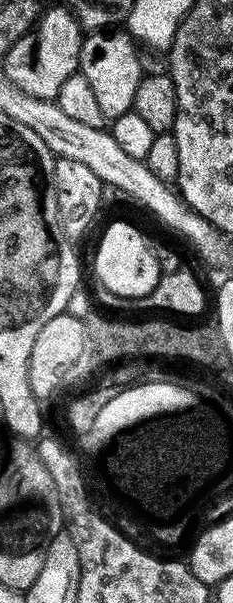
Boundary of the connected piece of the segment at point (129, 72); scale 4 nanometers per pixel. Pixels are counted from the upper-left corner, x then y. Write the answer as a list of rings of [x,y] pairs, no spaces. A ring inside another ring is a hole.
[[[123,29],[92,31],[83,40],[83,48],[79,54],[79,70],[89,80],[97,102],[101,104],[101,110],[109,121],[131,110],[133,93],[137,93],[137,85],[145,74],[143,63],[139,60],[139,50],[140,44]]]

